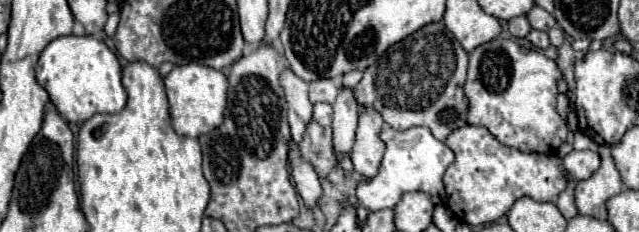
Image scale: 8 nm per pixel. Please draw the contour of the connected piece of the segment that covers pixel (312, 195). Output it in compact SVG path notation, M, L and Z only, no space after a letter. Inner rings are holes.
M291 142L291 150L289 150L289 158L293 160L293 178L295 178L295 186L299 196L303 198L307 208L315 208L323 196L323 188L321 188L321 180L317 176L317 172L301 160L299 148Z

